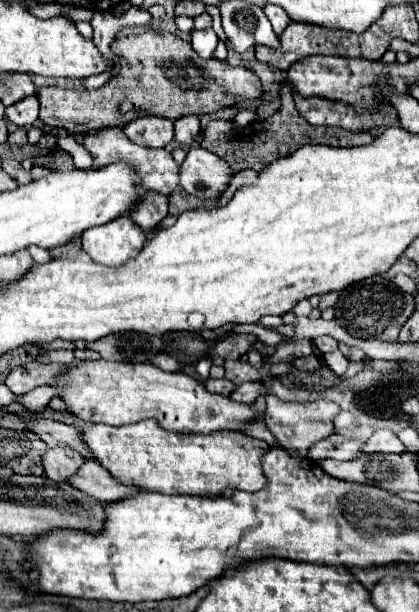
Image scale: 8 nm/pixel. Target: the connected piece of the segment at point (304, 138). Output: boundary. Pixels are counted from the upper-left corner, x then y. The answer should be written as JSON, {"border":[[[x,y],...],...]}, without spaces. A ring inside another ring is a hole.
{"border":[[[287,82],[281,84],[281,108],[269,116],[267,120],[255,120],[245,128],[233,128],[233,122],[229,120],[211,120],[207,128],[203,130],[201,146],[223,158],[231,172],[237,174],[241,170],[263,170],[267,164],[281,156],[293,154],[303,144],[329,144],[329,146],[361,146],[369,144],[373,136],[369,132],[347,132],[343,128],[333,126],[311,126],[295,108],[291,86]]]}

